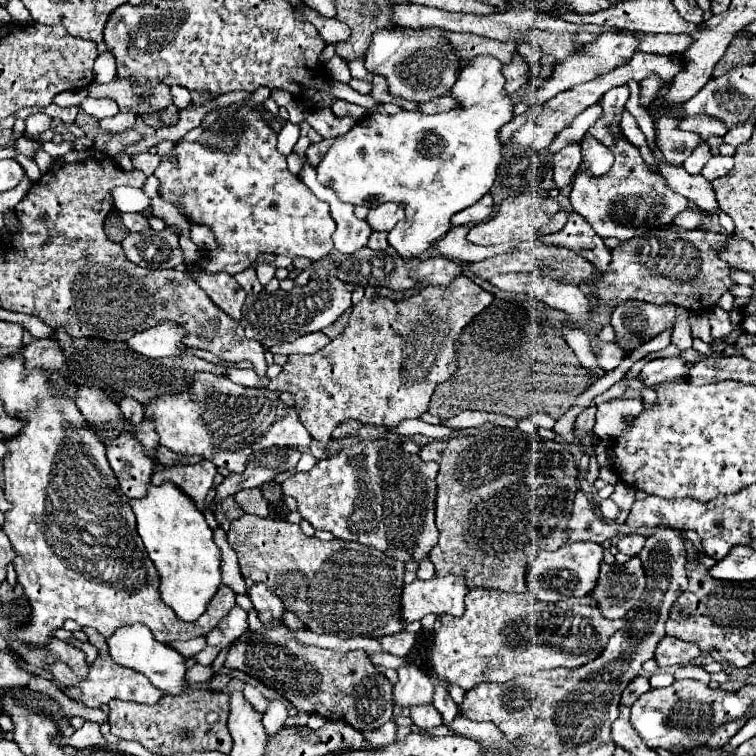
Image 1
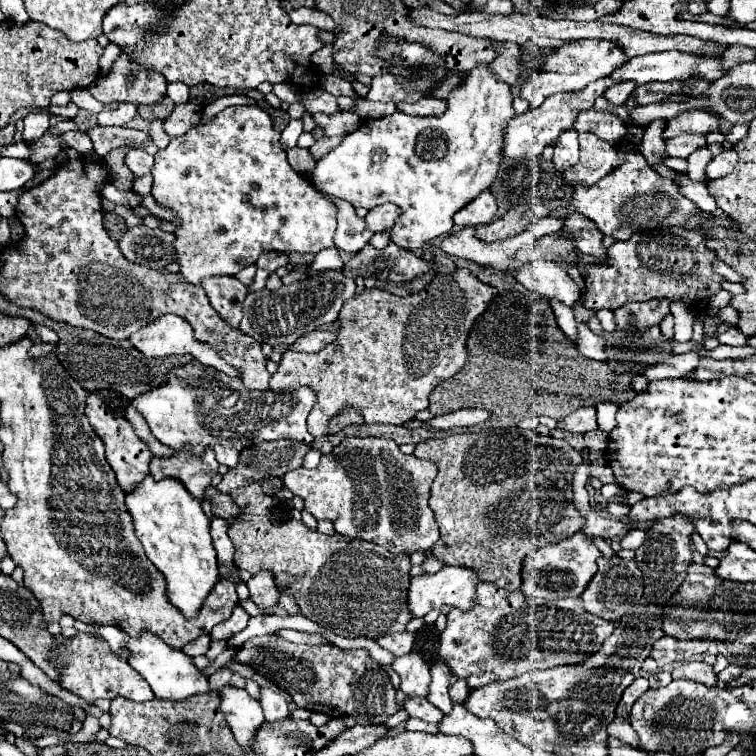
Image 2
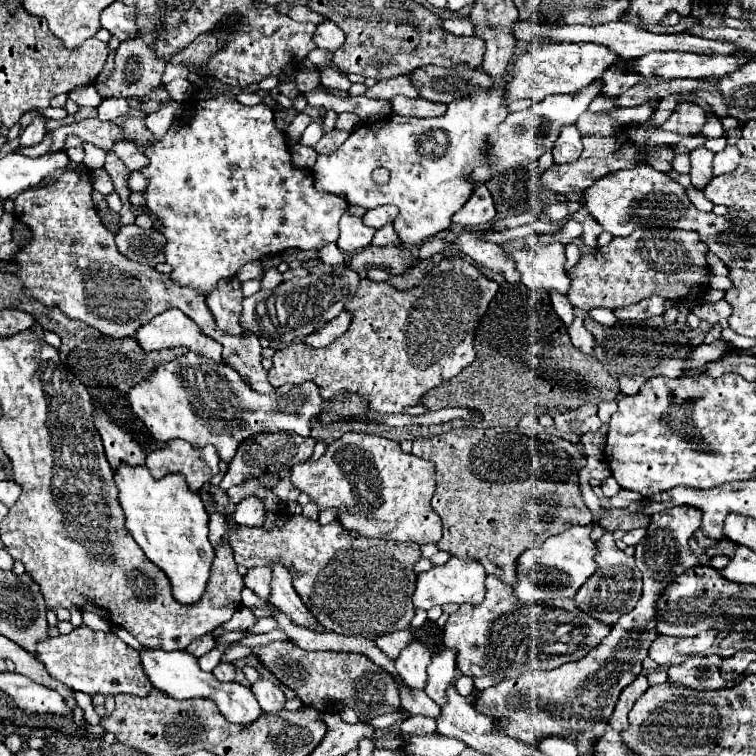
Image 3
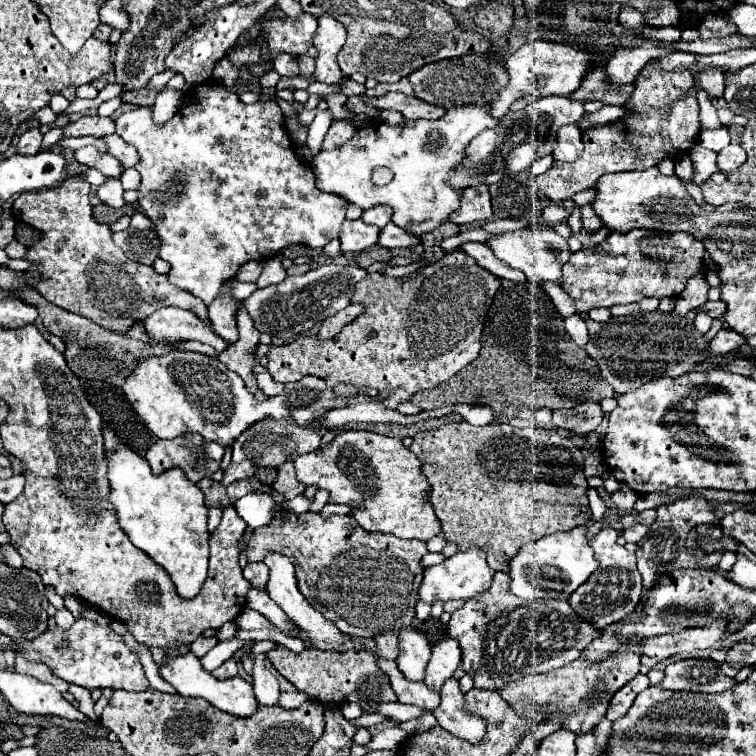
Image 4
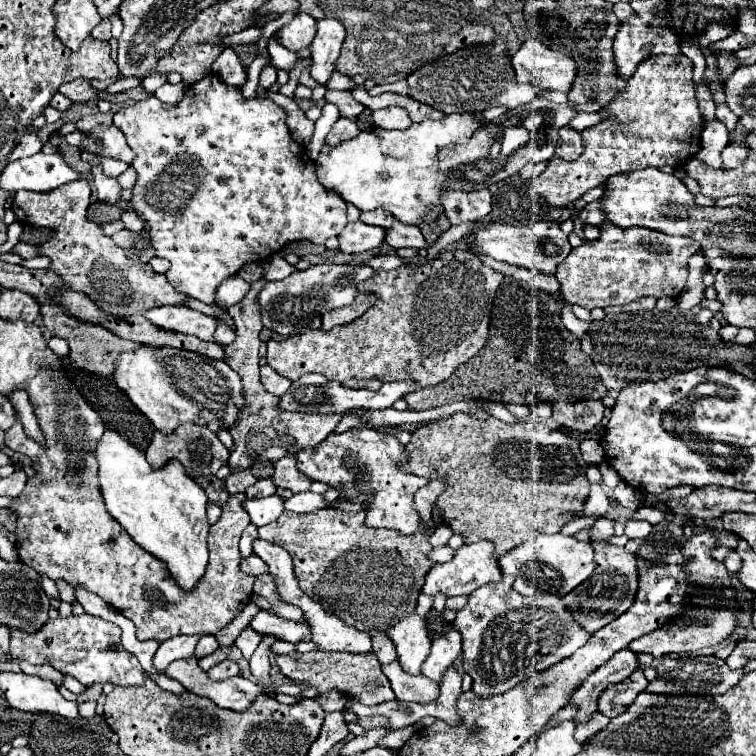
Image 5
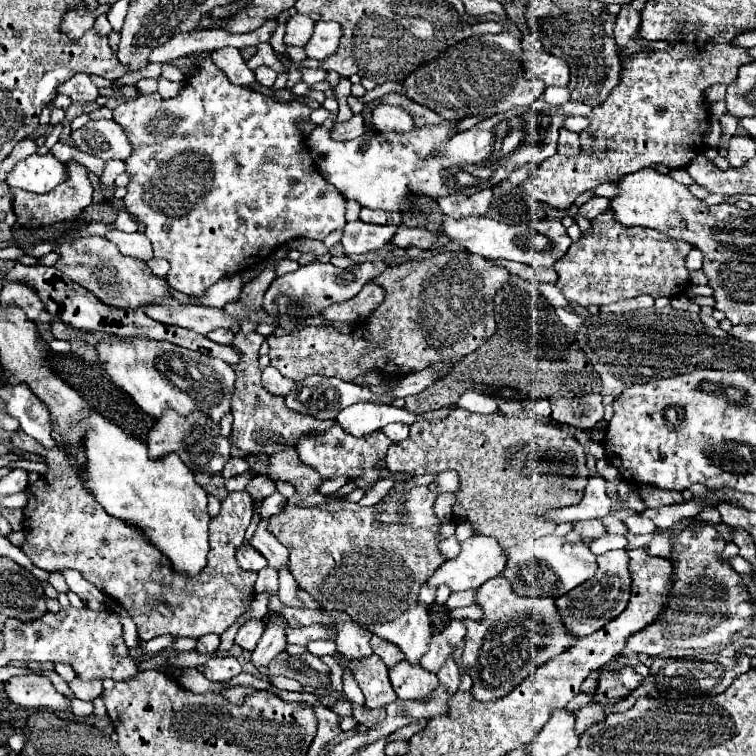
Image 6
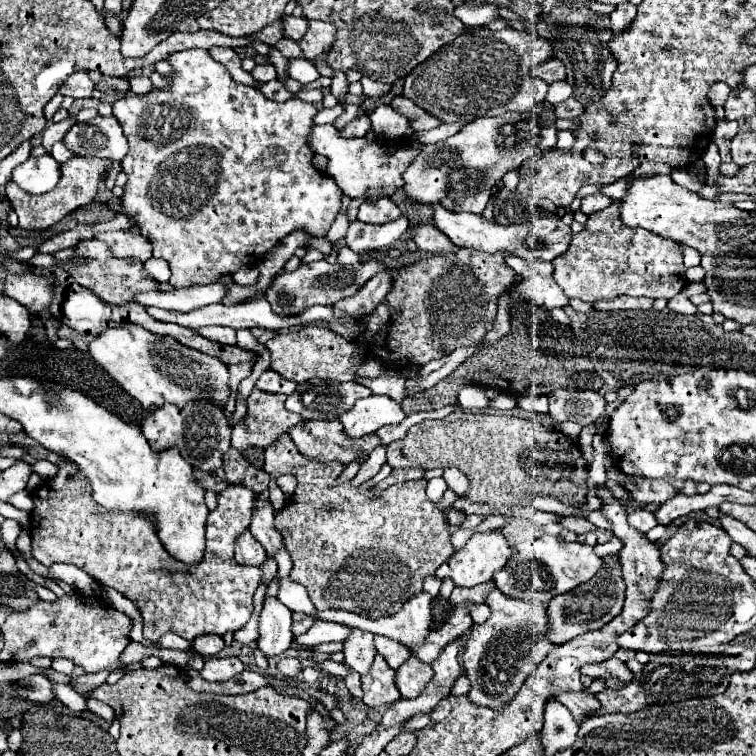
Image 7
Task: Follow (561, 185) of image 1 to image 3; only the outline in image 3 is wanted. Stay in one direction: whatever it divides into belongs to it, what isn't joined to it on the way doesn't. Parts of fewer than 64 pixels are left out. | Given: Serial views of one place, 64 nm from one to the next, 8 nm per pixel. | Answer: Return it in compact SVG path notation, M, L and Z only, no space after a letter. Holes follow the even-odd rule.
M564 126L556 144L554 144L554 164L568 164L576 162L582 152L582 142L580 142L580 132L576 126Z

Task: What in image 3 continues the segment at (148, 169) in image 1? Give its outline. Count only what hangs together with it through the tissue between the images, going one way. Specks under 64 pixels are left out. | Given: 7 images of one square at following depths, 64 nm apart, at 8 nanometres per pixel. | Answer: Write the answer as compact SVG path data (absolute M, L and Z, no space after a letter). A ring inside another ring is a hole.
M120 140L120 142L114 144L112 150L118 154L118 158L126 164L126 168L128 168L130 172L134 172L134 170L142 170L144 166L148 166L148 158L146 158L146 154L140 152L140 150L136 148L134 142L124 142L124 140Z

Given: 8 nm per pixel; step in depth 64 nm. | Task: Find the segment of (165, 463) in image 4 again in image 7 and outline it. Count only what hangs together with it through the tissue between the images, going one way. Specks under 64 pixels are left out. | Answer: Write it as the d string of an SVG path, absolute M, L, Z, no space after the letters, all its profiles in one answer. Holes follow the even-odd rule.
M190 402L190 406L178 410L178 406L166 406L162 410L146 412L146 418L142 422L142 434L146 436L150 448L154 452L168 450L176 446L194 468L212 472L218 470L224 462L224 454L230 448L230 428L224 418L224 410L214 410L210 402Z

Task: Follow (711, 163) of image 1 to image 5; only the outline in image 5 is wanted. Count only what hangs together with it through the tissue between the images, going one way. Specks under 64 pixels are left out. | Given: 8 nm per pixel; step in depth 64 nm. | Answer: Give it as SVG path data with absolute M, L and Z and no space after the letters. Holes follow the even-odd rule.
M730 142L724 150L722 150L722 164L724 168L738 168L742 166L742 162L748 158L748 150L744 144L736 144Z

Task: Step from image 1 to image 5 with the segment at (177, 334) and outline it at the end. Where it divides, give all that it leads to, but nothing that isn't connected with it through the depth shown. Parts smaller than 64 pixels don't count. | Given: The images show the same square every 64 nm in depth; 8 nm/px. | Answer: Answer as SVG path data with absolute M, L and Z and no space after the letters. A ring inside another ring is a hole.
M158 306L144 314L146 320L162 330L178 332L178 334L190 334L206 342L214 340L216 330L216 318L202 314L198 310L192 310L188 306Z

